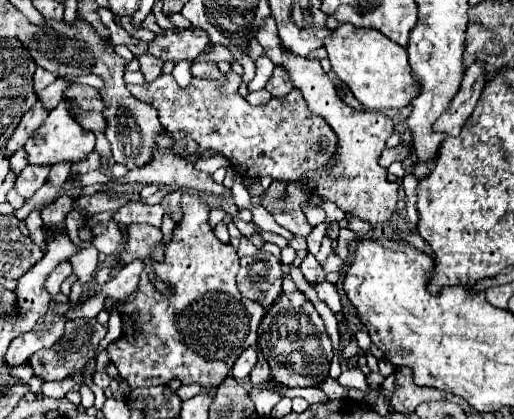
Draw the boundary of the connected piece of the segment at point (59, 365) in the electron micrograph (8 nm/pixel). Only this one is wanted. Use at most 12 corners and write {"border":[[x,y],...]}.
{"border":[[66,322],[52,348],[28,358],[42,382],[64,380],[94,356],[106,328]]}

